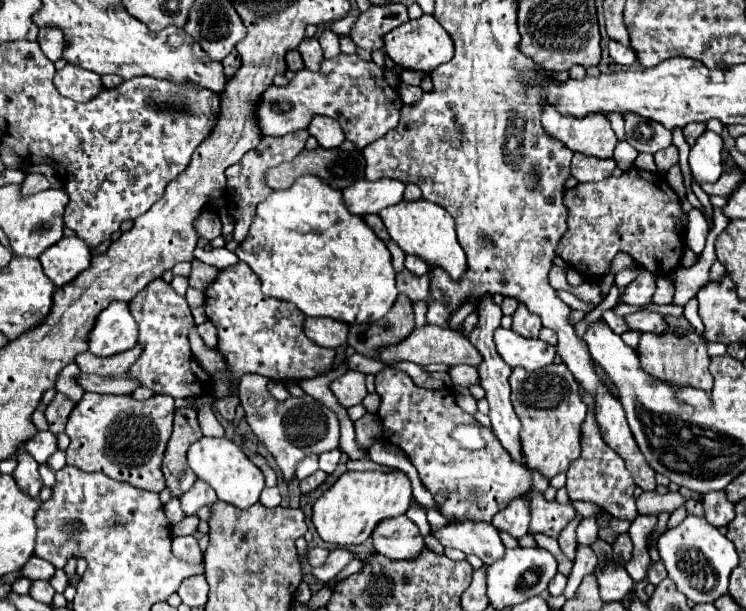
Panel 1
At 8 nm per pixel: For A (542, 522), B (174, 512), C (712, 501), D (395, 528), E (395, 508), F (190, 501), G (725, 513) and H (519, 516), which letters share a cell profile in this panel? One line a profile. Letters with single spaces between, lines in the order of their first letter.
A
B
C G
D
E
F
H

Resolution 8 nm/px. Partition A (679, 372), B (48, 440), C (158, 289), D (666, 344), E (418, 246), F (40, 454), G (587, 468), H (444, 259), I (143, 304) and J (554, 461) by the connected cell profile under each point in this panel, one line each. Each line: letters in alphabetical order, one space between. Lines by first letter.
A D
B F
C I
E H
G
J

